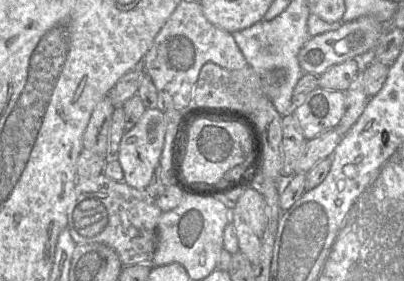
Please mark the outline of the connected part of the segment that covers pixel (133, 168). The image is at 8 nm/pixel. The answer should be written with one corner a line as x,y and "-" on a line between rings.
146,108
139,121
123,134
118,157
123,173
124,181
138,190
145,190
159,163
166,133
166,120
164,112
157,108

